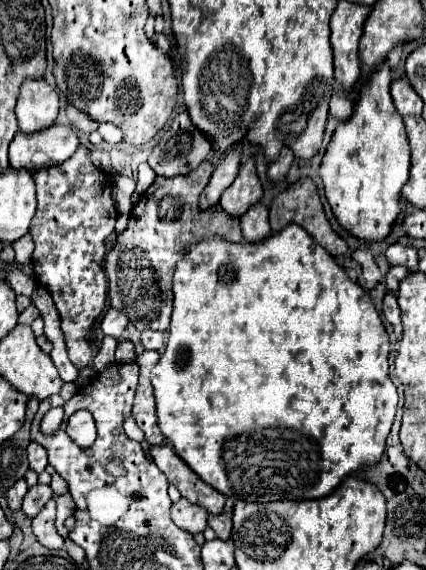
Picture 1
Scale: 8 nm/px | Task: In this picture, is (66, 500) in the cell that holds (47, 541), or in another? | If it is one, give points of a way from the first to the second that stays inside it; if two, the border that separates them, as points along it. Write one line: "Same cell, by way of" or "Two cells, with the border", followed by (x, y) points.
Two cells, with the border (55, 499), (55, 527), (57, 531), (60, 532), (61, 537), (63, 537), (63, 539), (65, 540)

